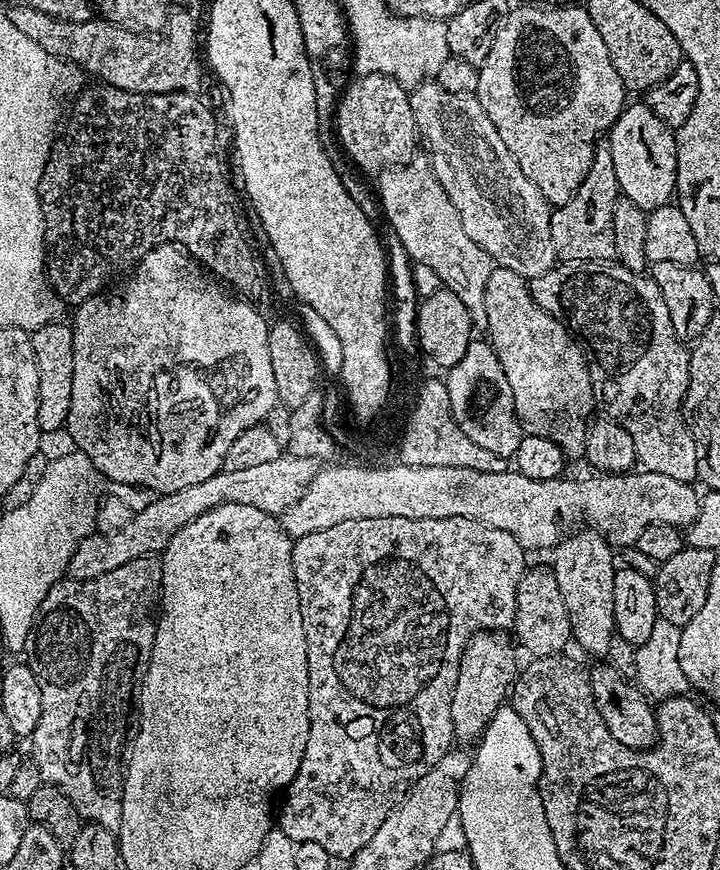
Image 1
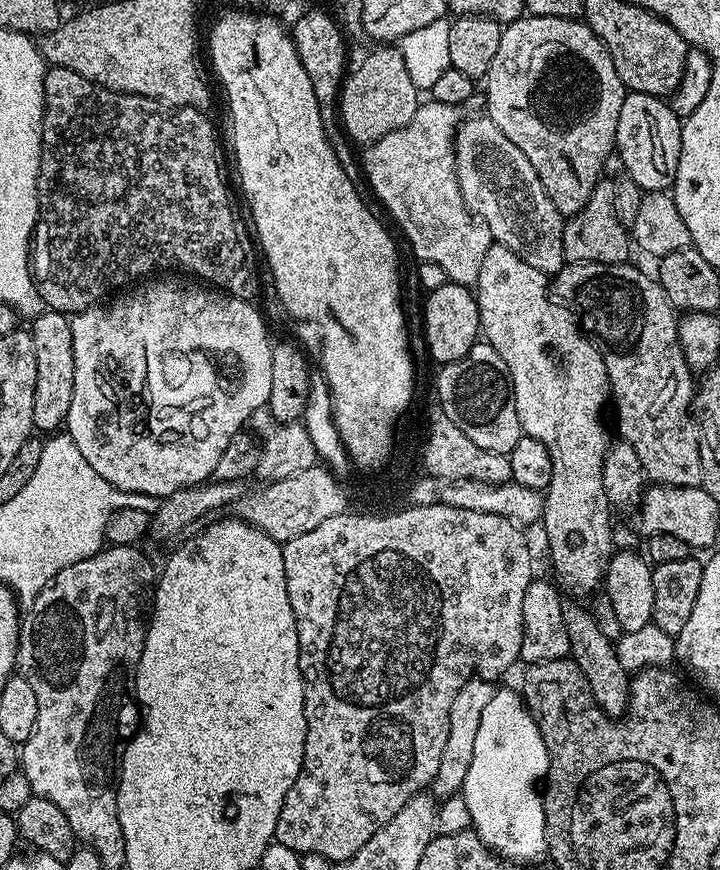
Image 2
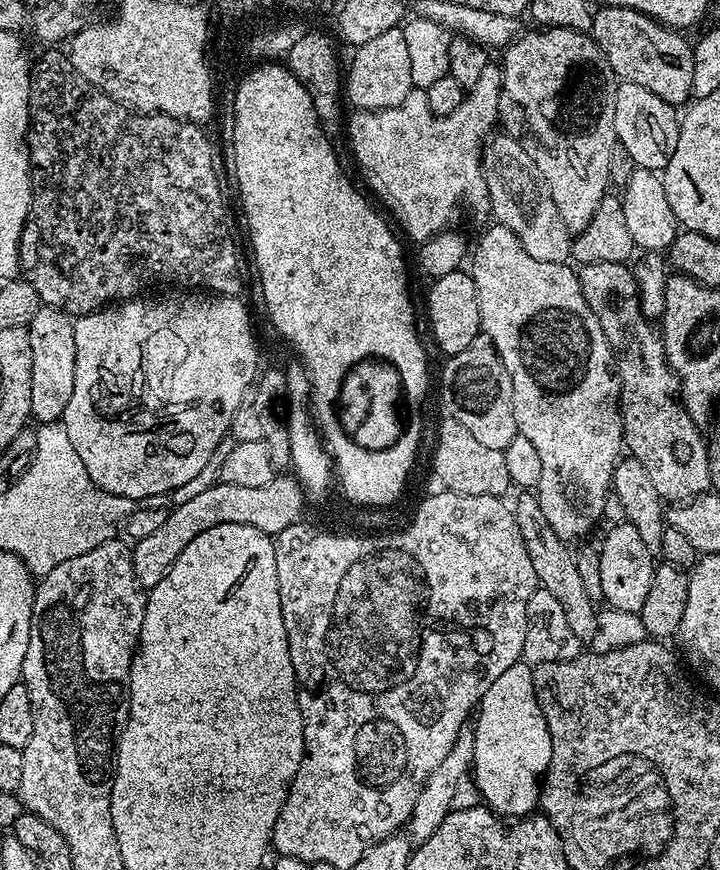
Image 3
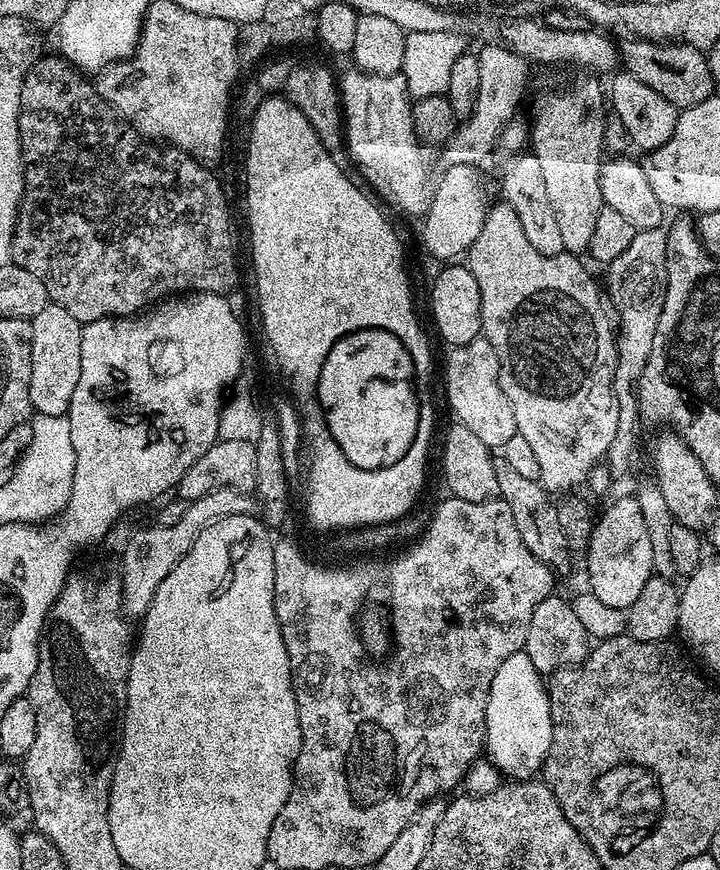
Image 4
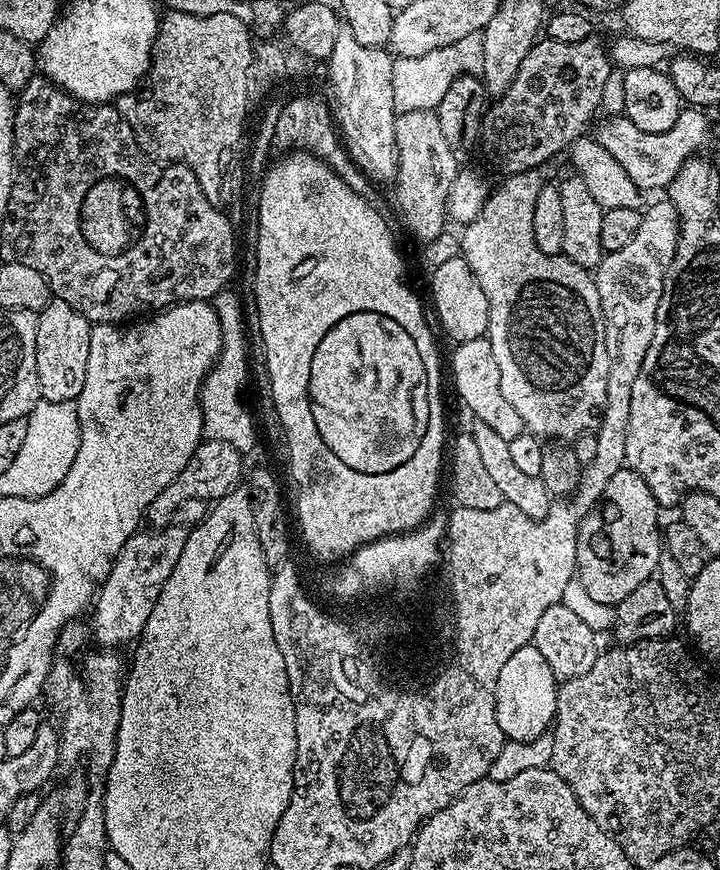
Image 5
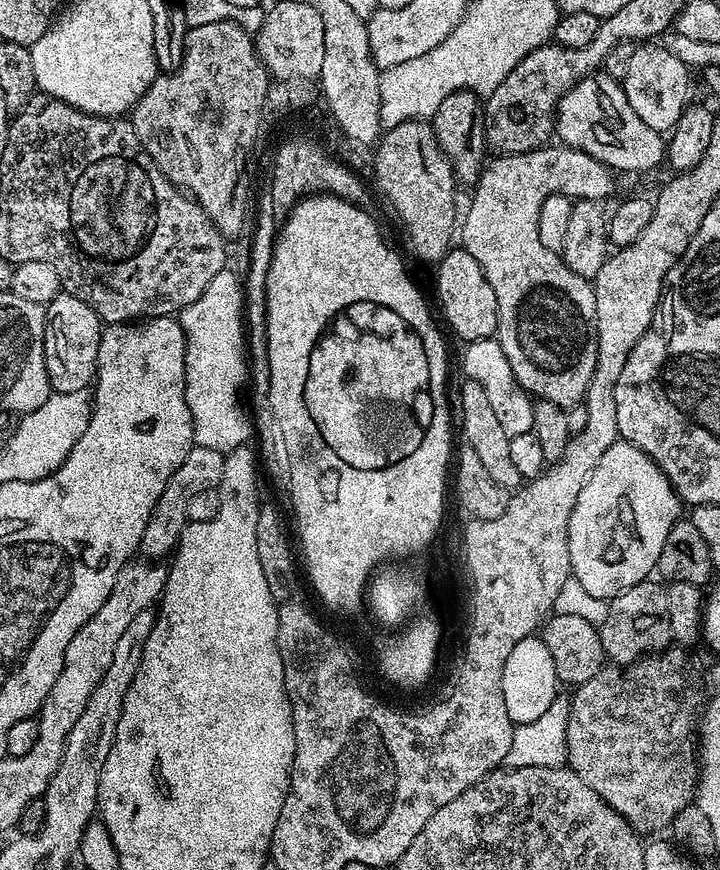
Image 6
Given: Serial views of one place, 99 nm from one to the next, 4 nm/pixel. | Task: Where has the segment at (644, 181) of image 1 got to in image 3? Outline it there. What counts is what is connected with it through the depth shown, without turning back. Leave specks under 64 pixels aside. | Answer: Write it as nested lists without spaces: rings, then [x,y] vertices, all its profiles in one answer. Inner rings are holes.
[[[624,80],[617,83],[616,97],[614,98],[614,126],[616,127],[616,138],[619,147],[626,150],[626,154],[632,160],[633,165],[638,168],[648,168],[649,171],[659,173],[670,162],[674,154],[674,146],[678,142],[680,133],[680,120],[677,109],[673,105],[662,102],[658,94],[650,94],[650,90],[638,86],[634,82]]]

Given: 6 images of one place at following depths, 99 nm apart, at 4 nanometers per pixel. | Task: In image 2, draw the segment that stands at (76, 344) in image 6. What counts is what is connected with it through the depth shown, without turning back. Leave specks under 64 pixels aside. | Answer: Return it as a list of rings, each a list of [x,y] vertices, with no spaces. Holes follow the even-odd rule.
[[[45,310],[31,321],[34,342],[36,385],[34,386],[34,414],[32,426],[37,433],[52,434],[65,423],[74,398],[74,334],[72,321],[63,312]]]

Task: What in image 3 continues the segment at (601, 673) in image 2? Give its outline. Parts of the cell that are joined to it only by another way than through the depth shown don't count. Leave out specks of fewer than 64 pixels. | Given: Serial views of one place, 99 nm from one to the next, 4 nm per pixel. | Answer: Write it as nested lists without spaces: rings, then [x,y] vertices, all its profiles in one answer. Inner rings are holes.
[[[520,494],[514,503],[518,530],[522,534],[522,542],[530,554],[530,562],[534,565],[536,583],[541,588],[550,590],[554,598],[558,598],[558,603],[562,610],[566,610],[566,622],[570,622],[570,630],[582,642],[597,639],[600,627],[598,626],[598,608],[590,602],[590,597],[586,595],[586,589],[582,587],[582,577],[578,574],[576,557],[571,551],[567,552],[565,541],[550,530],[550,522],[546,522],[546,514],[542,514],[542,506],[536,501],[535,495]]]

